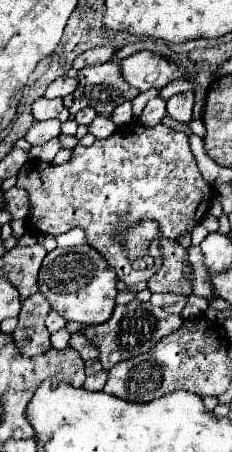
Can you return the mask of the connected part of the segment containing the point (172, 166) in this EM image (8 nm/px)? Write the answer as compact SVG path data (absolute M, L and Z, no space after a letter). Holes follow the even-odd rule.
M129 122L117 132L105 140L97 140L93 146L75 146L73 156L69 162L63 162L59 166L51 166L45 162L35 162L21 170L17 174L17 188L27 190L29 194L29 216L31 230L39 230L41 234L63 234L69 232L75 226L81 226L87 232L89 246L93 246L97 252L101 252L109 260L109 266L117 272L117 278L127 284L137 284L149 278L149 274L155 274L161 267L161 254L159 254L159 238L175 240L183 232L191 232L207 214L209 202L213 198L213 186L207 184L197 168L195 156L189 148L187 136L183 132L175 132L161 126L141 126L139 122ZM141 220L155 220L159 230L157 238L151 240L149 254L153 254L155 264L149 270L133 270L127 250L123 248L123 238L131 226L135 226Z

